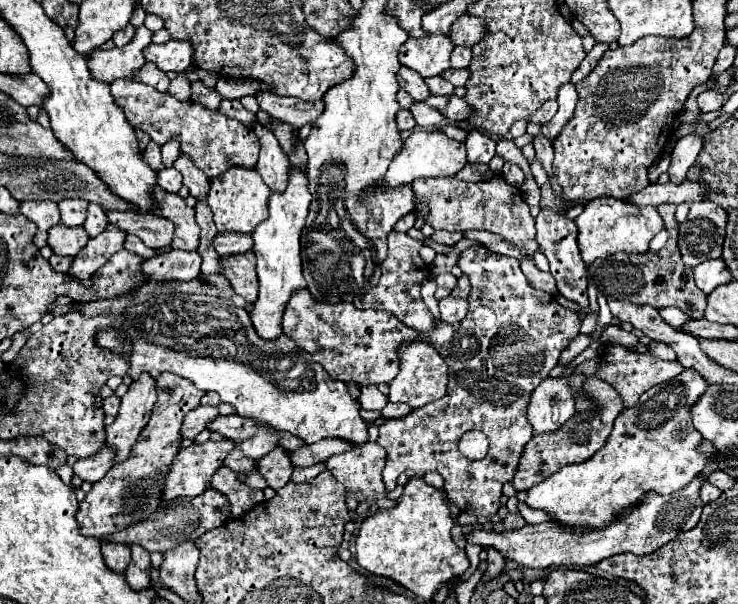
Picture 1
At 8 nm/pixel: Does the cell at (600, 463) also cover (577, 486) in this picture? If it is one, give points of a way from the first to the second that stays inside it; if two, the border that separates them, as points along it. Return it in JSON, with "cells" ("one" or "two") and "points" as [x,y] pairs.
{"cells":"one","points":[[588,481]]}

